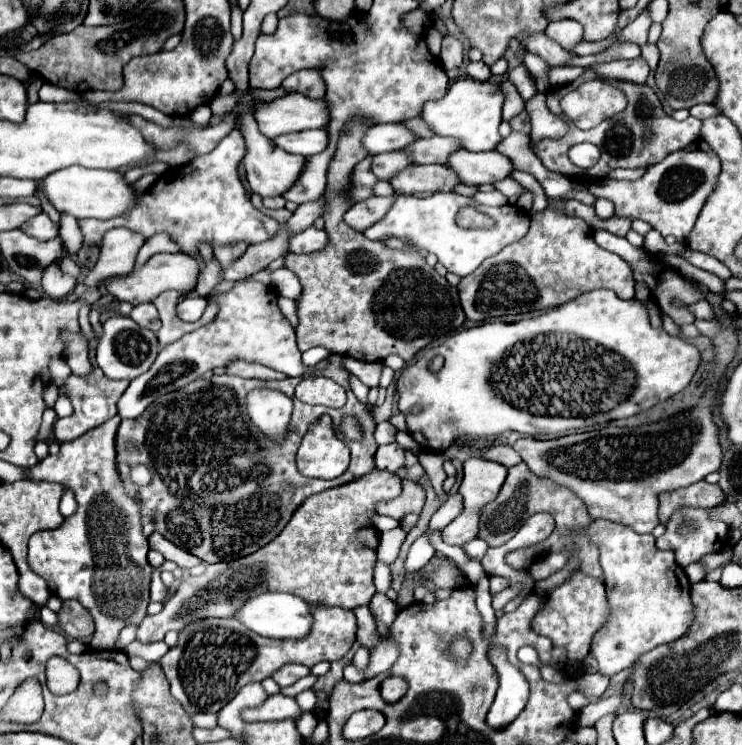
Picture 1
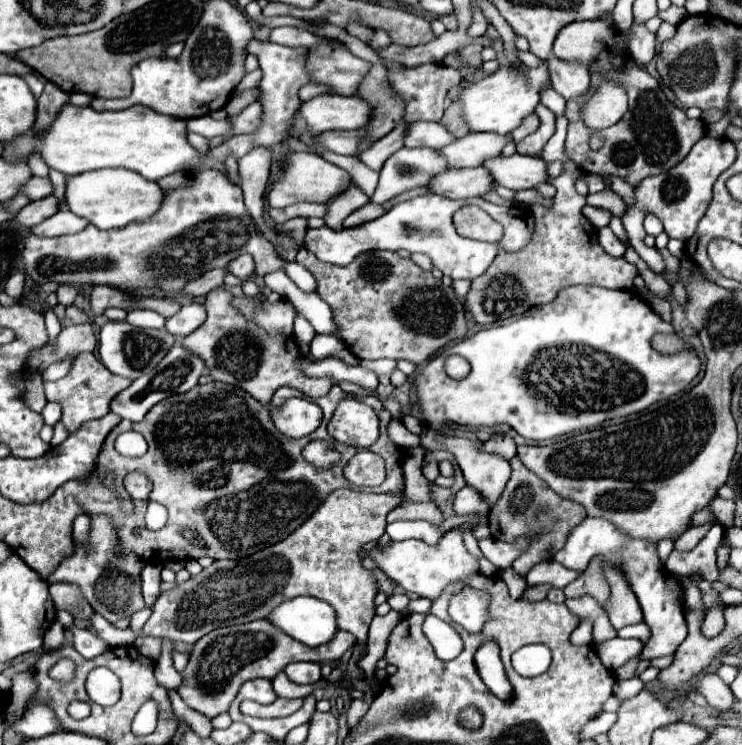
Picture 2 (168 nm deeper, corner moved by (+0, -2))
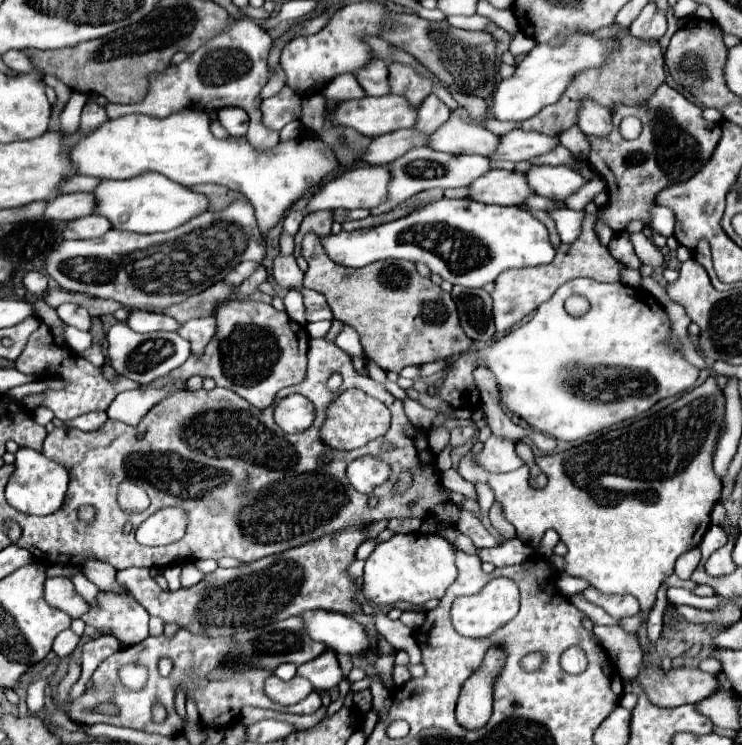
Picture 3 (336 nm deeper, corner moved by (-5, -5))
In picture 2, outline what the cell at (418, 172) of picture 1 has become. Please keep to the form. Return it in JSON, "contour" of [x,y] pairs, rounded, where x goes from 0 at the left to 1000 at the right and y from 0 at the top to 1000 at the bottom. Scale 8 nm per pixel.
{"contour":[[[654,224],[640,227],[605,227],[600,235],[581,240],[575,248],[584,259],[605,267],[651,264],[664,254],[664,240]]]}

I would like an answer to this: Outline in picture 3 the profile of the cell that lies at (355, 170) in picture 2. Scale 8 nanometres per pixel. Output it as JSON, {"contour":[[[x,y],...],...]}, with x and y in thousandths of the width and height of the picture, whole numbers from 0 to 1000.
{"contour":[[[383,115],[372,129],[356,134],[350,140],[353,148],[353,166],[361,174],[377,177],[388,164],[402,164],[407,156],[407,132],[399,121]]]}

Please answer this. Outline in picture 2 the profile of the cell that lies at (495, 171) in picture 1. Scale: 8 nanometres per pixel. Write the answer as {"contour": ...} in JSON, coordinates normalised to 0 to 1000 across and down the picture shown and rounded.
{"contour":[[[694,205],[691,211],[659,213],[659,219],[651,219],[651,224],[659,224],[659,232],[670,248],[686,251],[691,256],[721,254],[724,248],[740,243],[737,219],[729,211]]]}

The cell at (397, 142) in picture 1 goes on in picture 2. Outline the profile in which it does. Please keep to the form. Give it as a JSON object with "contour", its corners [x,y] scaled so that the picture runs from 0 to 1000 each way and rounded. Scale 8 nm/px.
{"contour":[[[559,162],[551,168],[551,176],[546,181],[546,197],[584,197],[594,200],[605,192],[611,192],[616,184],[602,176],[597,165],[575,165],[575,162]]]}

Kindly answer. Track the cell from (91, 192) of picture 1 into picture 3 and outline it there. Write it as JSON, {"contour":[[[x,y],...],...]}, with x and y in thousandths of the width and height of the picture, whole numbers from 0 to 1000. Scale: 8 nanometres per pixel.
{"contour":[[[186,234],[186,239],[170,242],[135,242],[135,247],[127,255],[127,266],[127,287],[146,293],[151,306],[156,309],[186,314],[226,311],[237,303],[245,303],[248,298],[280,279],[280,268],[272,260],[243,250],[218,234]]]}

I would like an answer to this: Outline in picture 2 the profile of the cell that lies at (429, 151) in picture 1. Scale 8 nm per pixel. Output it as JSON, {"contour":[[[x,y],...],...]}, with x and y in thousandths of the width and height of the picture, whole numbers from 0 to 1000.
{"contour":[[[632,179],[616,192],[597,197],[594,205],[611,219],[635,219],[629,224],[646,224],[651,216],[662,211],[673,211],[678,197],[689,189],[689,181],[670,181],[670,179]]]}

